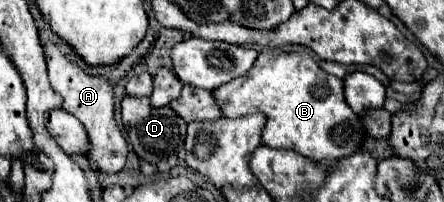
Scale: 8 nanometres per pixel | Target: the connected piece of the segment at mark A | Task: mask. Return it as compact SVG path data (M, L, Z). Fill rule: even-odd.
M47 42L45 46L45 58L47 58L47 70L49 70L49 82L57 94L63 96L63 110L73 114L81 120L89 134L89 160L95 170L103 172L119 172L125 166L127 160L127 140L123 132L119 130L115 122L115 100L113 100L113 88L105 76L95 76L79 68L67 54L61 52L61 48L53 42Z

